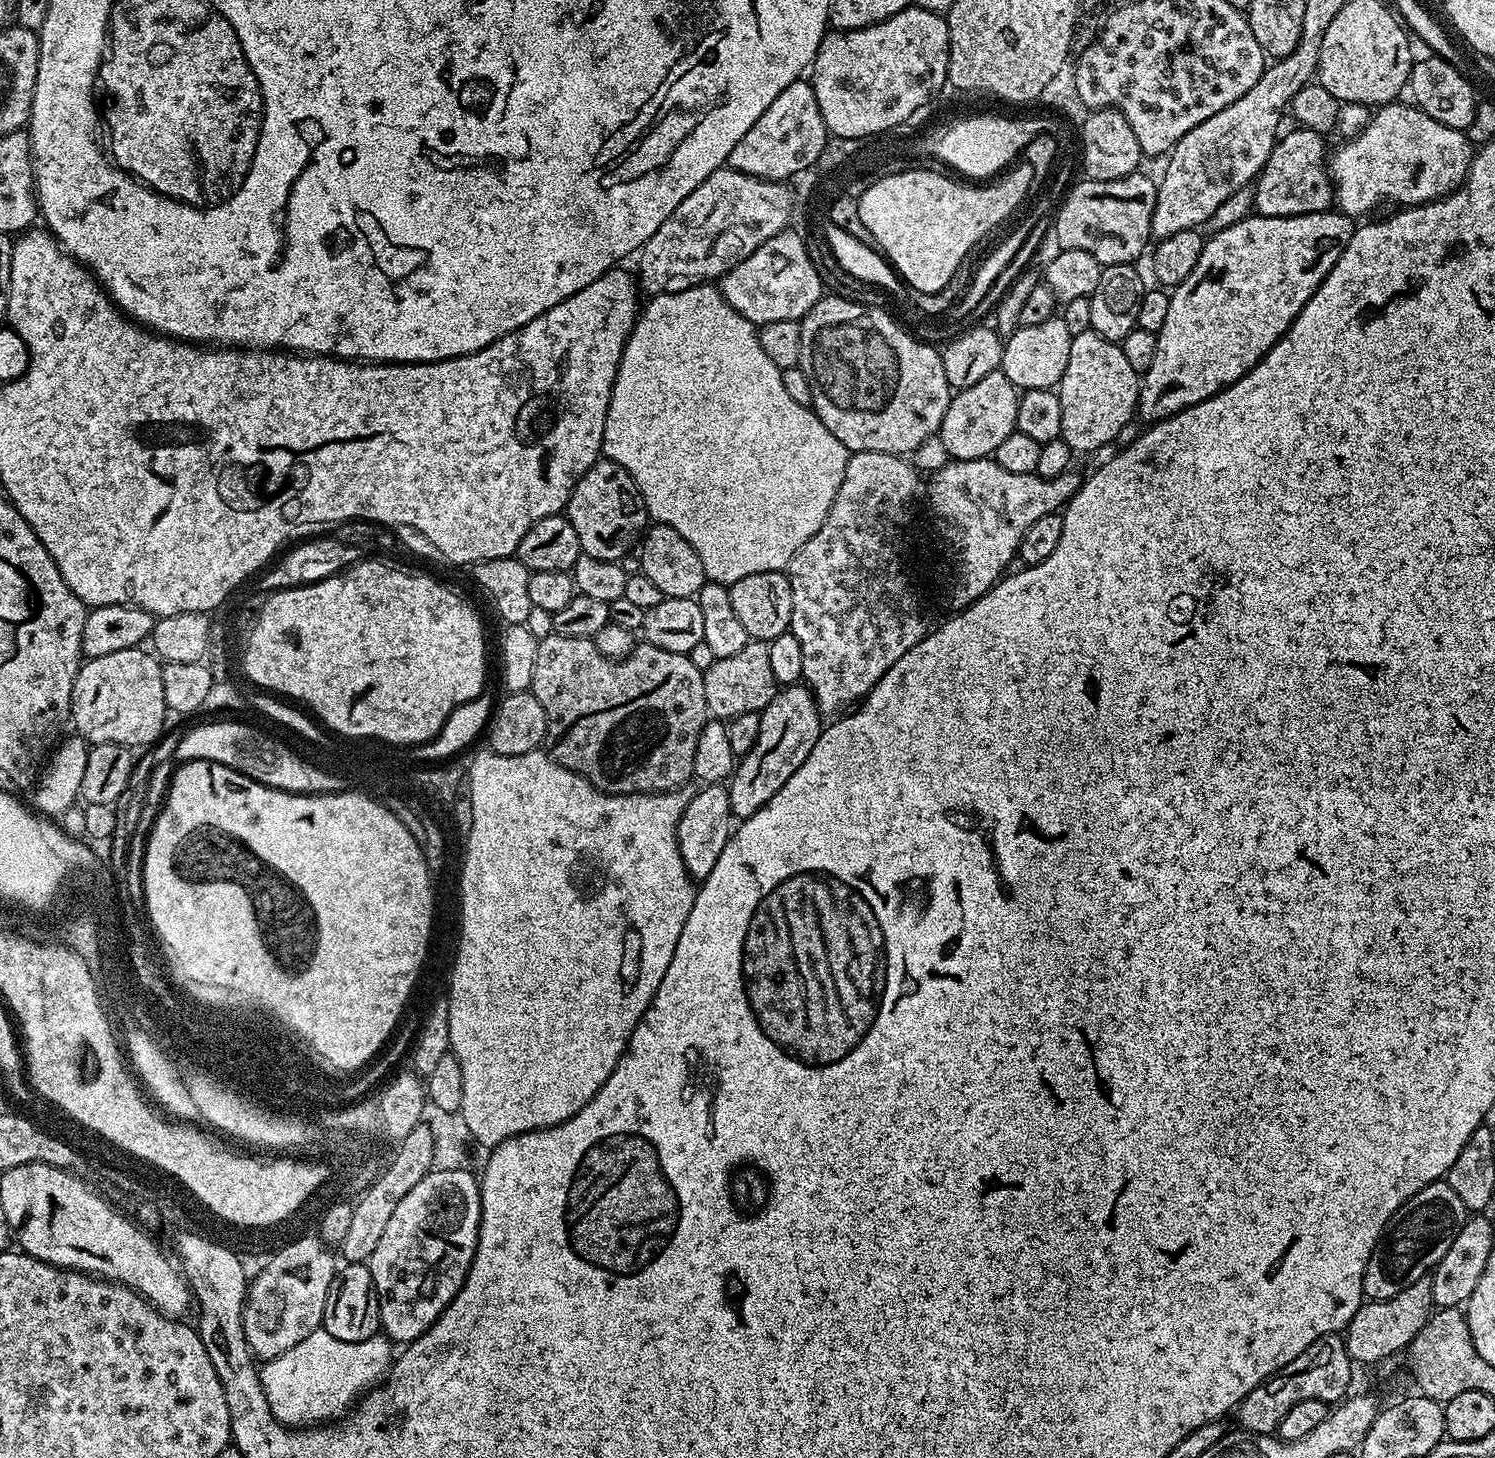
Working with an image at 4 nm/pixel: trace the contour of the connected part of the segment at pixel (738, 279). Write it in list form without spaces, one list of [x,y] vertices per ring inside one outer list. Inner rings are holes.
[[[785,230],[774,234],[750,258],[738,262],[734,270],[721,276],[718,287],[726,302],[742,314],[750,323],[757,326],[783,320],[800,320],[825,295],[824,283],[818,278],[818,270],[814,270],[814,262],[810,262],[810,254],[806,254],[804,237],[798,231]]]

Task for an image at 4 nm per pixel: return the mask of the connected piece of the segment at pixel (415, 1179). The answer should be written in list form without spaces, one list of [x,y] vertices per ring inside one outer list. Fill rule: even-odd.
[[[422,1122],[414,1130],[410,1130],[410,1134],[406,1134],[406,1138],[399,1141],[395,1148],[392,1161],[387,1161],[377,1180],[352,1205],[351,1225],[346,1237],[338,1245],[339,1255],[344,1255],[343,1259],[347,1263],[362,1264],[372,1257],[386,1225],[390,1223],[390,1217],[394,1215],[394,1209],[398,1207],[398,1202],[402,1202],[402,1198],[406,1198],[406,1194],[410,1194],[410,1190],[414,1190],[414,1186],[418,1186],[418,1182],[422,1182],[422,1178],[433,1171],[434,1135],[427,1123]]]

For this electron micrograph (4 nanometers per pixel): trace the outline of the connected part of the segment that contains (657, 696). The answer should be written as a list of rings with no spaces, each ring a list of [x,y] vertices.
[[[553,634],[539,642],[530,690],[546,710],[546,751],[553,760],[585,776],[596,789],[610,796],[671,792],[683,789],[684,783],[693,779],[698,734],[702,734],[702,726],[710,717],[704,674],[687,654],[640,642],[624,660],[611,660],[600,653],[591,638]]]

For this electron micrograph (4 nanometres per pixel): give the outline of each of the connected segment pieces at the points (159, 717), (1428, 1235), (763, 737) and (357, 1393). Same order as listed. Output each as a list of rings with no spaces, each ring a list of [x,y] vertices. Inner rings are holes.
[[[137,646],[126,650],[114,650],[114,654],[102,654],[85,659],[81,663],[74,690],[72,691],[71,723],[76,724],[75,731],[94,744],[152,744],[160,736],[164,728],[164,691],[162,690],[162,664],[151,651],[143,652],[143,647]]]
[[[1446,1182],[1428,1184],[1397,1210],[1385,1226],[1370,1254],[1364,1271],[1364,1295],[1368,1300],[1389,1300],[1406,1286],[1425,1279],[1437,1262],[1450,1250],[1458,1230],[1462,1230],[1466,1209],[1458,1194]]]
[[[784,686],[777,691],[763,712],[760,713],[758,726],[758,742],[754,742],[752,749],[739,757],[738,763],[727,785],[730,806],[733,817],[749,820],[755,812],[810,758],[810,750],[814,750],[814,742],[818,742],[822,731],[822,713],[816,706],[816,699],[804,686]]]
[[[324,1327],[315,1328],[298,1346],[278,1354],[278,1358],[263,1361],[259,1369],[260,1385],[274,1418],[289,1428],[323,1426],[341,1419],[365,1392],[387,1376],[394,1359],[392,1348],[393,1341],[383,1334],[362,1342],[342,1342]]]

